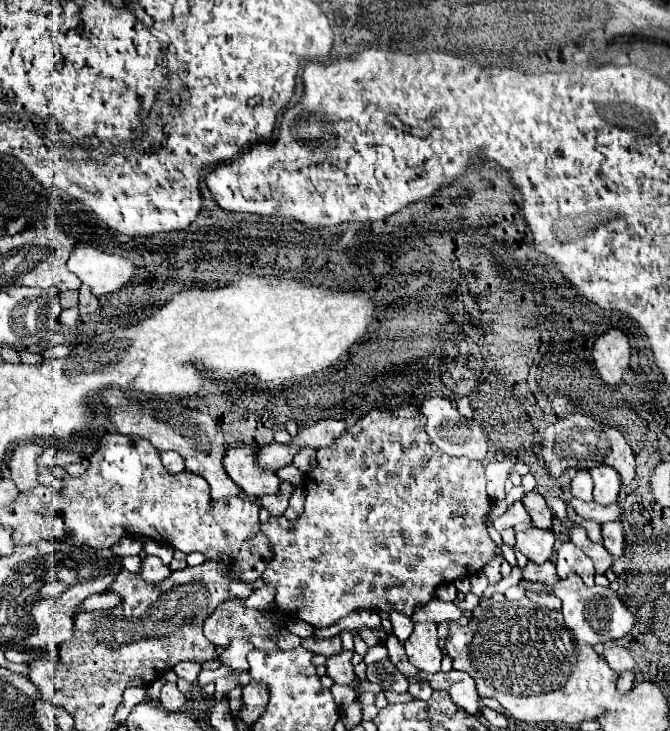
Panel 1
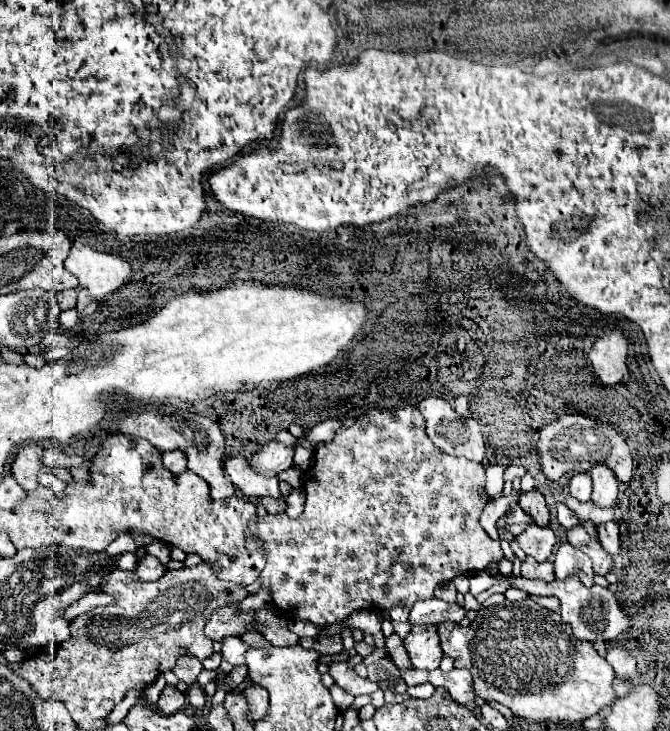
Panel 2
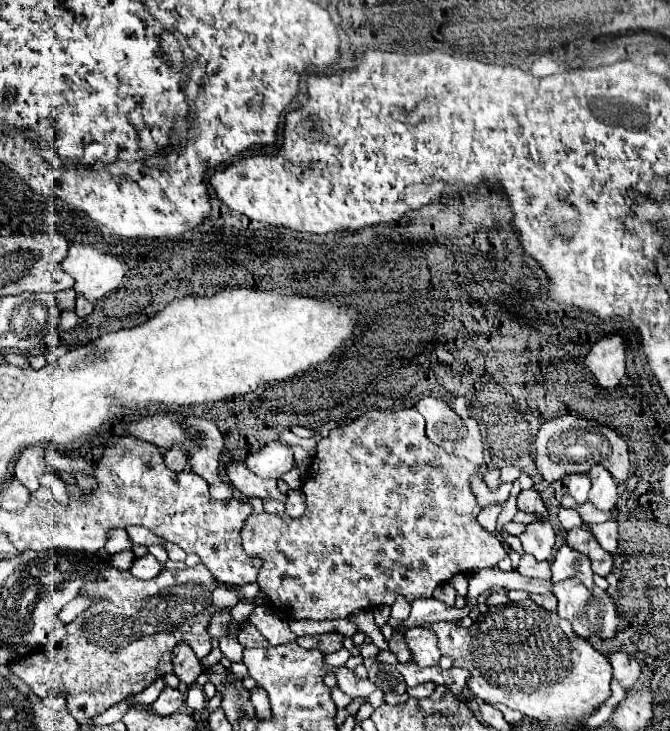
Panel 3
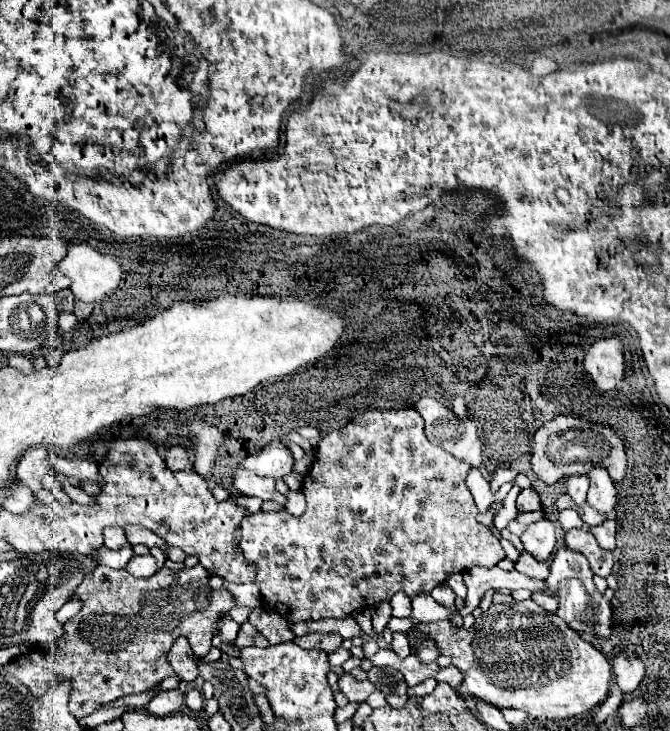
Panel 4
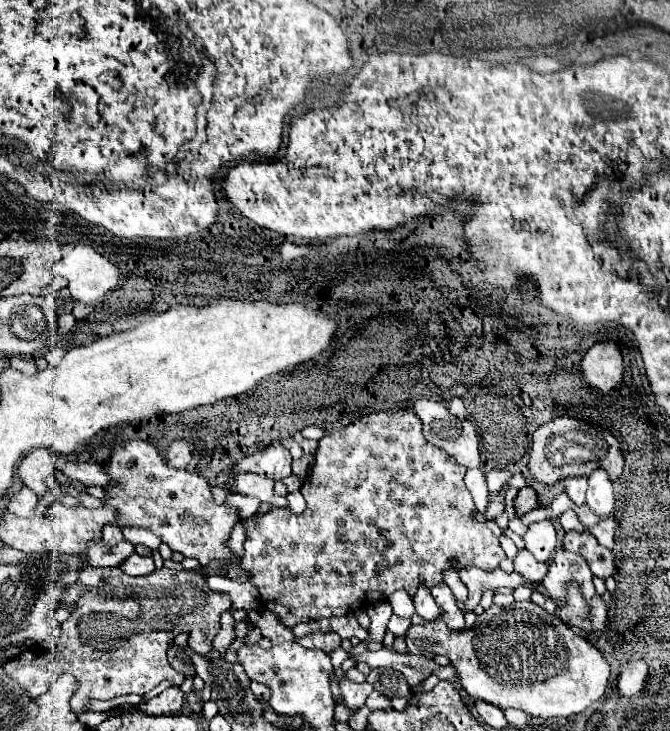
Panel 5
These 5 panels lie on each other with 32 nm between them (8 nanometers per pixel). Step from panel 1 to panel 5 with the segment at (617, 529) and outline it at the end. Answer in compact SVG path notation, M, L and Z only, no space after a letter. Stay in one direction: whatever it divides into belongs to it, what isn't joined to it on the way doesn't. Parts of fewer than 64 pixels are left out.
M604 518L600 520L596 526L592 526L588 532L606 548L612 548L614 546L614 528L616 528L616 522L612 518Z

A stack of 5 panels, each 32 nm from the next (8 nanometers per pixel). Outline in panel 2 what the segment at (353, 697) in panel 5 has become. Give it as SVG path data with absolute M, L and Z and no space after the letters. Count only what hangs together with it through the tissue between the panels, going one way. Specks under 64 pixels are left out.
M346 662L340 664L330 664L330 674L336 680L340 688L344 688L352 696L362 696L362 694L372 694L378 690L378 686L370 680L360 678Z

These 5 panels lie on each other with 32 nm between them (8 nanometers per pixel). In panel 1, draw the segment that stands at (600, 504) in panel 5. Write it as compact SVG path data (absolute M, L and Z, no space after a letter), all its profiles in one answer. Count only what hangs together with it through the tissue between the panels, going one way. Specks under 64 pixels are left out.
M606 464L594 466L590 470L590 474L594 480L594 502L598 502L602 506L610 506L618 498L620 484L622 484L620 476L616 474L614 468L610 468Z

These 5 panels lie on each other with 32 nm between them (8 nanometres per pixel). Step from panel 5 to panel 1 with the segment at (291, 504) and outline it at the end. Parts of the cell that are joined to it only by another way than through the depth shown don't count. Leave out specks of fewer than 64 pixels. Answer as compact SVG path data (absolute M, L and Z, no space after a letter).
M300 486L294 488L294 492L292 492L290 500L288 500L288 510L284 512L284 516L290 518L290 520L296 520L304 512L304 500L306 500L304 488L300 488Z

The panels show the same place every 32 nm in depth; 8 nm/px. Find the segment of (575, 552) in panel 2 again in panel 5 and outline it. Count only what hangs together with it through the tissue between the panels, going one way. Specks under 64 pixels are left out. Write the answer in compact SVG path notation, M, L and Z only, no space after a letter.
M558 550L554 554L552 562L548 564L548 574L542 580L542 588L546 590L546 594L552 600L562 602L564 596L568 594L568 584L570 582L580 586L584 600L592 600L592 596L594 596L592 572L588 570L584 558L576 556L572 552Z

